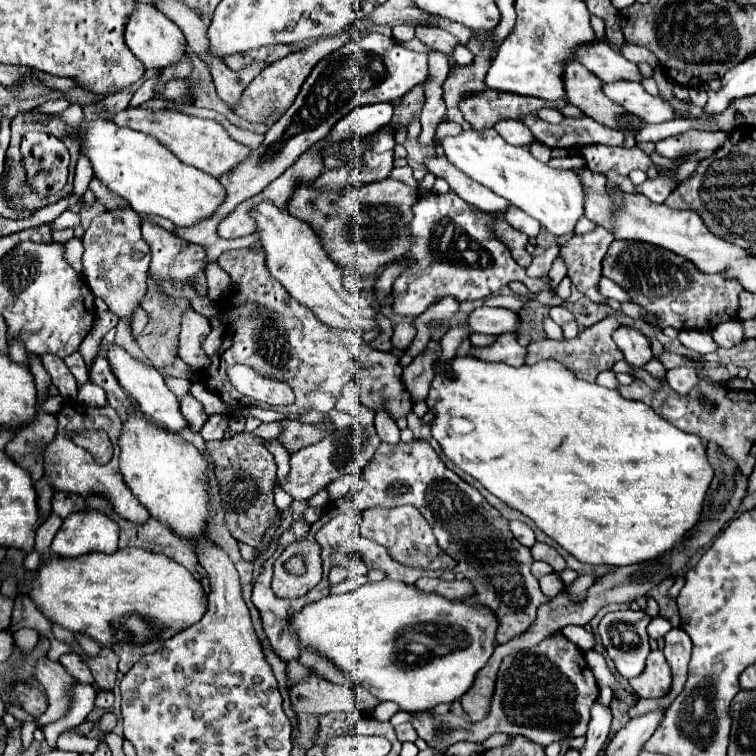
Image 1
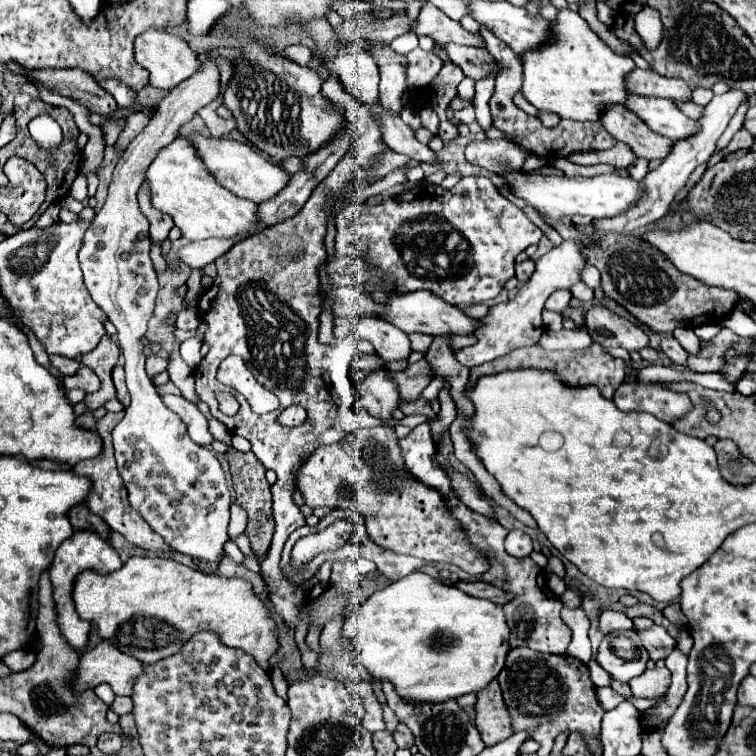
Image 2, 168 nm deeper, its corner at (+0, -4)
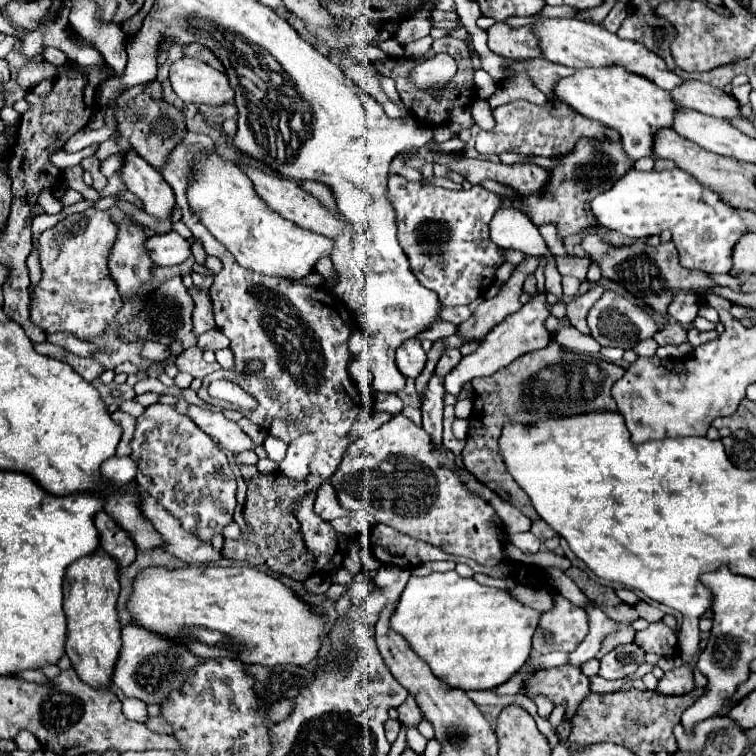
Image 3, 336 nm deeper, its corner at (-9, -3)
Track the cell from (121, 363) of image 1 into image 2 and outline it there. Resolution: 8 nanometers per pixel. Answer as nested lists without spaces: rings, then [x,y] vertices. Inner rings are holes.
[[[160,395],[160,397],[162,397],[162,403],[182,419],[182,423],[190,431],[190,437],[196,443],[210,445],[214,441],[214,437],[208,431],[208,421],[206,421],[206,417],[200,413],[200,409],[196,405],[192,405],[184,397],[176,397],[176,395]]]

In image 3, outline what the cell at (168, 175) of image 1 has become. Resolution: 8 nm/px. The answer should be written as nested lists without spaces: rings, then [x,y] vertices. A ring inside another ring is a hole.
[[[215,152],[199,156],[199,160],[193,162],[193,168],[197,170],[197,176],[187,188],[189,206],[243,268],[265,276],[301,280],[315,272],[315,264],[321,258],[333,254],[335,242],[331,238],[303,230],[273,212],[263,198],[259,198],[245,172]]]

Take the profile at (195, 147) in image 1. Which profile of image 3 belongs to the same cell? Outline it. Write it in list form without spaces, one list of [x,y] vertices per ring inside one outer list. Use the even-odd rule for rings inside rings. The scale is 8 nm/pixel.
[[[245,164],[241,166],[241,170],[251,178],[251,182],[255,184],[257,194],[269,204],[269,208],[273,208],[283,218],[295,222],[297,226],[301,226],[305,230],[311,230],[311,232],[321,234],[321,236],[327,236],[327,238],[341,236],[341,232],[343,232],[343,220],[339,218],[339,214],[331,212],[317,198],[313,198],[309,192],[301,190],[293,180],[285,180],[285,178],[279,178],[279,176],[273,176],[273,174],[263,174],[261,170],[257,170],[253,166],[245,166]]]

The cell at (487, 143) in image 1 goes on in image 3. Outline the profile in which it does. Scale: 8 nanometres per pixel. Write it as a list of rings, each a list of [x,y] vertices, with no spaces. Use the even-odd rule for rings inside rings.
[[[681,168],[673,170],[629,170],[615,186],[593,200],[593,214],[605,228],[617,230],[627,238],[643,240],[647,236],[671,230],[673,242],[679,252],[679,262],[685,268],[703,272],[729,272],[733,248],[741,236],[749,232],[741,216],[729,206],[719,192],[699,184],[691,174]]]

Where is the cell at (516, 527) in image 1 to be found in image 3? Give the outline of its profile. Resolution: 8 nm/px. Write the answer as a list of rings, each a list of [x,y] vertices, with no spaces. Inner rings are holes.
[[[531,532],[511,534],[509,540],[511,540],[511,544],[515,544],[521,552],[527,552],[527,554],[535,554],[535,552],[539,550],[539,546],[541,546],[541,540],[539,540],[535,534],[531,534]]]

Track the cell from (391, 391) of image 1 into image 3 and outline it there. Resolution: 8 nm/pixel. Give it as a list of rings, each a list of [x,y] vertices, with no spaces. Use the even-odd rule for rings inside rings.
[[[447,348],[447,350],[443,352],[443,356],[441,356],[441,360],[437,362],[435,374],[439,374],[439,376],[447,376],[447,374],[459,364],[461,358],[463,358],[463,356],[461,356],[461,352],[459,352],[457,348]]]

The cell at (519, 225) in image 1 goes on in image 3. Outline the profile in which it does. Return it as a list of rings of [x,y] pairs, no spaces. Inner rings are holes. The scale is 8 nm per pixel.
[[[401,176],[389,178],[389,200],[397,212],[397,228],[399,228],[399,244],[411,262],[411,270],[417,280],[433,290],[439,296],[443,306],[463,306],[471,304],[479,296],[485,294],[485,288],[495,280],[495,270],[503,264],[503,252],[489,238],[489,222],[493,214],[501,206],[501,198],[493,192],[487,192],[481,186],[473,186],[471,190],[447,190],[423,180],[411,182]]]

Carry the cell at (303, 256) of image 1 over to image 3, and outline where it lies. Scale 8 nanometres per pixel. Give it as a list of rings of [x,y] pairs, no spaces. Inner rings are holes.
[[[415,338],[405,340],[397,350],[397,366],[399,366],[401,374],[407,378],[415,380],[423,372],[425,360],[427,360],[425,350],[421,348],[421,342]]]

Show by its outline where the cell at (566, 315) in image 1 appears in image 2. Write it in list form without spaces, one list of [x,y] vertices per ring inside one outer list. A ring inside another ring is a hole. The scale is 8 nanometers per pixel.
[[[554,291],[552,293],[552,297],[546,301],[546,309],[548,311],[556,311],[556,313],[562,313],[566,307],[568,307],[568,303],[570,303],[570,291]]]

